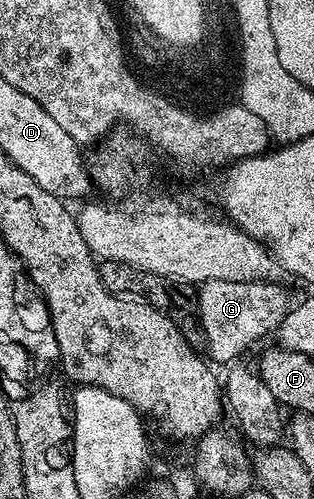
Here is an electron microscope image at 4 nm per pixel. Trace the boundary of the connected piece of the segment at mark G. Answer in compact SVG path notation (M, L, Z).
M209 279L200 284L195 305L199 318L199 330L208 358L214 363L234 362L243 349L253 341L274 332L280 327L289 311L291 300L282 284L253 280L251 282L215 281Z

